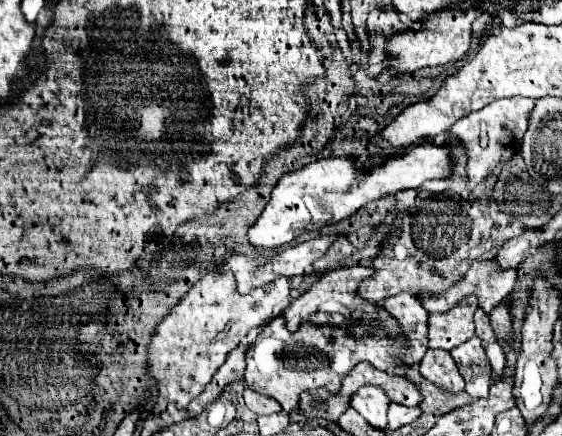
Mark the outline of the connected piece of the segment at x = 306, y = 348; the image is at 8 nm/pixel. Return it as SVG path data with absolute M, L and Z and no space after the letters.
M276 317L262 329L262 333L256 337L256 341L250 345L246 353L246 387L254 389L256 393L270 395L282 405L284 411L294 413L304 391L324 387L330 393L338 393L338 389L342 387L342 379L360 361L368 361L382 371L398 365L400 361L394 359L396 347L398 341L388 341L382 327L376 327L374 335L356 341L344 329L330 325L318 327L312 323L304 323L298 331L290 333L284 327L284 321Z

